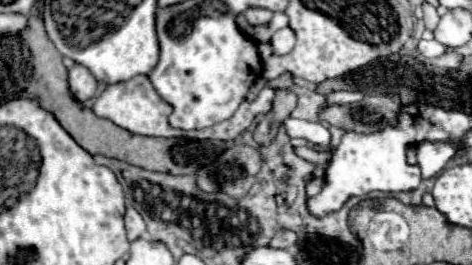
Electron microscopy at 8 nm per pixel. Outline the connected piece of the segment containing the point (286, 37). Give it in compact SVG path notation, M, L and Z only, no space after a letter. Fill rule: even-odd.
M286 26L286 28L278 30L278 32L272 36L270 46L272 46L272 50L274 50L274 54L276 54L276 56L284 56L286 52L290 52L290 50L294 48L294 42L296 42L294 32Z

